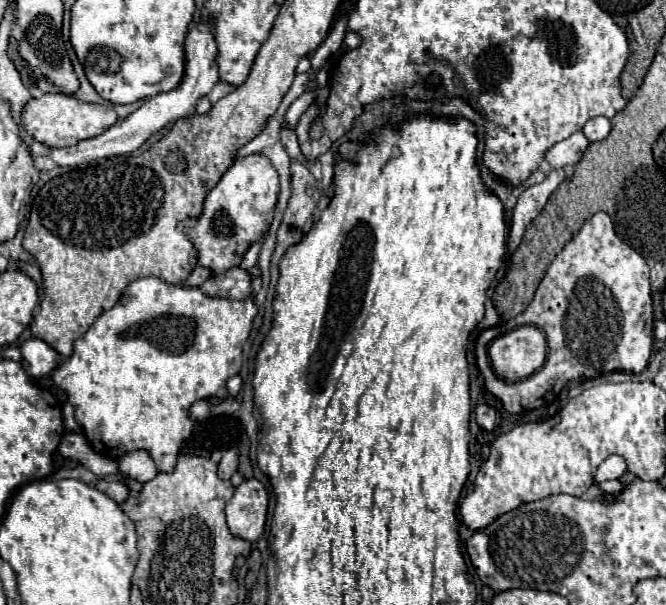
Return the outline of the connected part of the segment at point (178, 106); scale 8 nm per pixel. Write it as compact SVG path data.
M195 23L195 27L189 31L187 41L185 41L185 73L183 73L181 83L175 89L171 89L167 93L159 93L151 99L145 99L145 103L137 111L133 111L129 117L119 121L119 125L113 125L111 129L107 129L105 133L101 133L93 139L79 141L73 147L51 149L49 157L57 165L71 165L73 167L73 165L91 163L91 161L99 161L99 159L109 159L109 157L117 157L117 155L131 155L151 135L159 133L165 127L171 127L177 119L185 119L185 117L195 113L197 101L201 97L207 97L211 93L213 85L219 79L217 77L215 55L217 55L217 47L215 47L215 41L213 41L213 25L211 23Z

